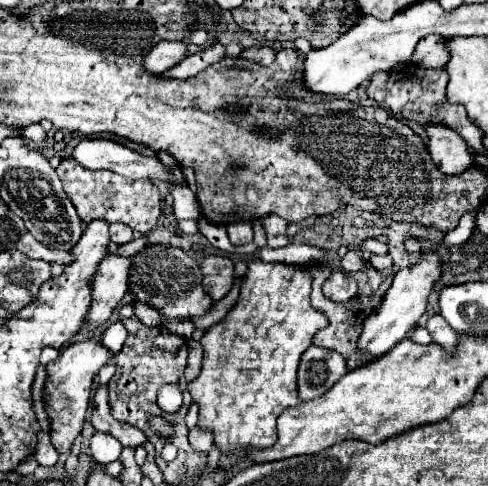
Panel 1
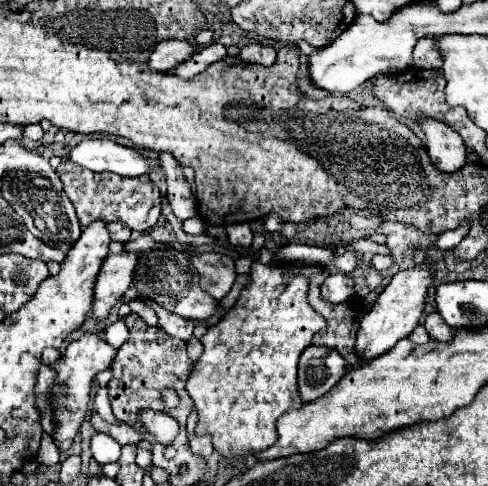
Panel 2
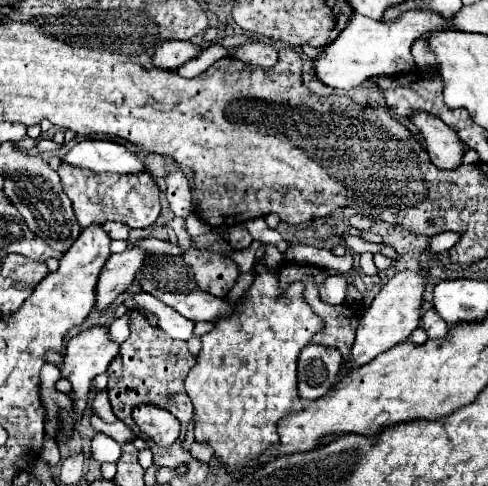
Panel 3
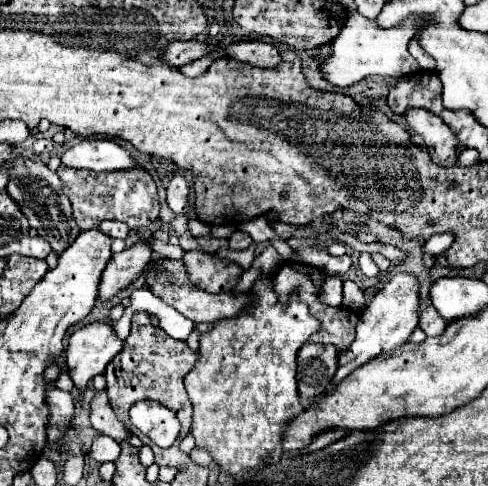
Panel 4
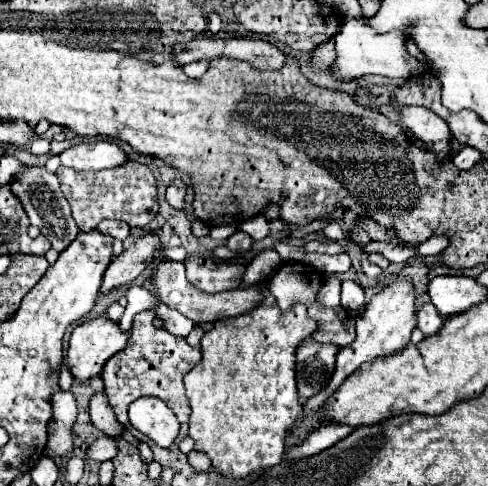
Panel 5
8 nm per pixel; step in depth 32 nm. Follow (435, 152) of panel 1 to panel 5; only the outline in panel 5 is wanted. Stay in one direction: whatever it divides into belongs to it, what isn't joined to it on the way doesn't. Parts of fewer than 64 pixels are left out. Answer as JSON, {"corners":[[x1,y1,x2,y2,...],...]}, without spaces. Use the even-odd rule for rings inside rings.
{"corners":[[404,106,398,112,398,118,408,132,412,132,418,140,422,140,428,146,428,150,440,154,440,160,448,154,452,134,448,124,440,116,436,116,428,108]]}

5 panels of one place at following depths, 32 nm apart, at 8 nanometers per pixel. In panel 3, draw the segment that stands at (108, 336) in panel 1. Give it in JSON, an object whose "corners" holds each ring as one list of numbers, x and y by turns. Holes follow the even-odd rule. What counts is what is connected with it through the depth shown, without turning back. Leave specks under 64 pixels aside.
{"corners":[[130,308,122,318,118,318,118,320,114,320,112,324,110,324,110,338,114,340,114,342,118,342,118,344,122,344,126,338,128,338,128,328,130,328,130,324,128,324,128,318,130,318,130,314,132,314,134,310]]}

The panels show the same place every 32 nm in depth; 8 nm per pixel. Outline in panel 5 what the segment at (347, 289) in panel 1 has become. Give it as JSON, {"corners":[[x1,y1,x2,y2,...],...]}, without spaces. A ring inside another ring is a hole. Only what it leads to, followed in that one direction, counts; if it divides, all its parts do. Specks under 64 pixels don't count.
{"corners":[[330,276,330,278,322,284,322,288,320,288,320,292,318,292,318,304,326,306,326,308,336,308,336,306,340,306,340,280,338,280,338,278]]}

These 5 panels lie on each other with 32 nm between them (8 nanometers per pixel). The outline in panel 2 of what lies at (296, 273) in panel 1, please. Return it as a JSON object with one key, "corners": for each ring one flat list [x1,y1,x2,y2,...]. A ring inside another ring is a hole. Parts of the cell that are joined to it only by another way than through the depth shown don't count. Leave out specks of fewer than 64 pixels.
{"corners":[[256,260,250,276,252,282,242,290,238,302,200,338,204,352,186,382,186,392,190,394,198,412,196,434,210,436,214,450,232,462,256,456,258,452,270,448,278,440,276,420,288,410,298,410,302,406,296,386,298,358,302,350,310,346,312,336,326,326,326,320,314,312,306,300,308,282,304,276,290,276,284,266,262,264]]}

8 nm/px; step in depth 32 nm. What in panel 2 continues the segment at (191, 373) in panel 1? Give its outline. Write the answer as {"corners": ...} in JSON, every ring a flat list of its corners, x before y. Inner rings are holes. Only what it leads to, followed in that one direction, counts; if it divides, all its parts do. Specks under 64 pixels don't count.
{"corners":[[192,337,190,340,188,340,187,341,187,352,188,352,188,357,193,362,193,366,190,369,190,372,192,372,196,362,198,362,203,352,203,346,200,340,196,339,195,337]]}

